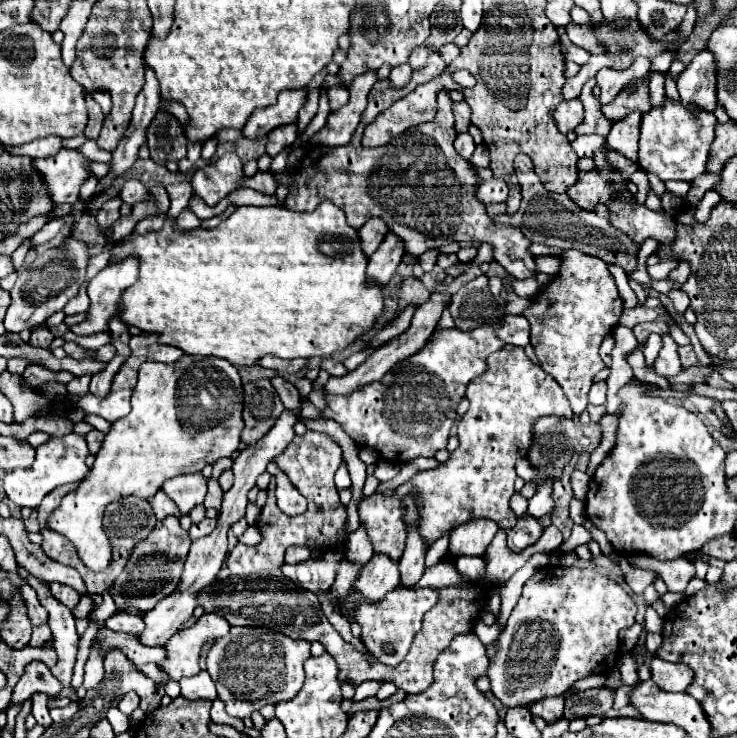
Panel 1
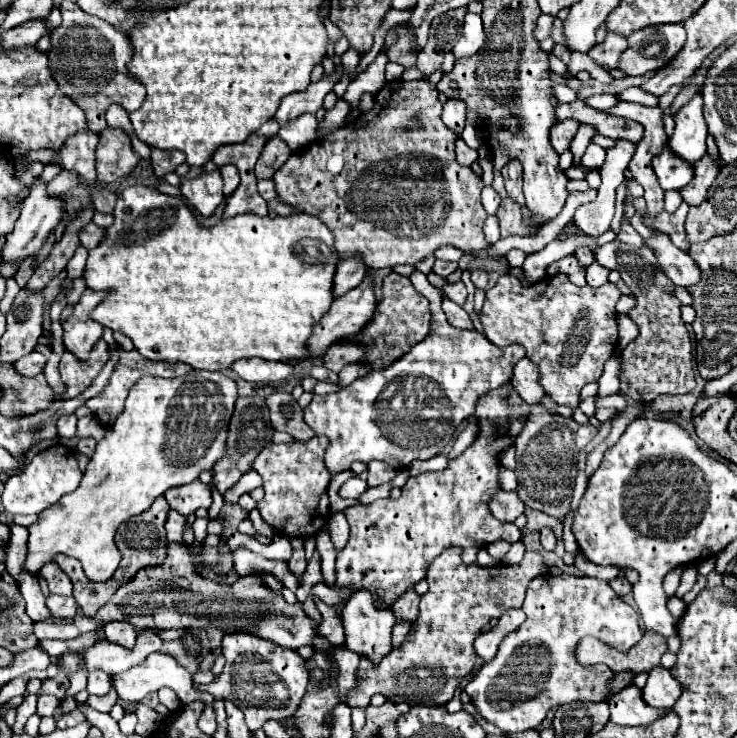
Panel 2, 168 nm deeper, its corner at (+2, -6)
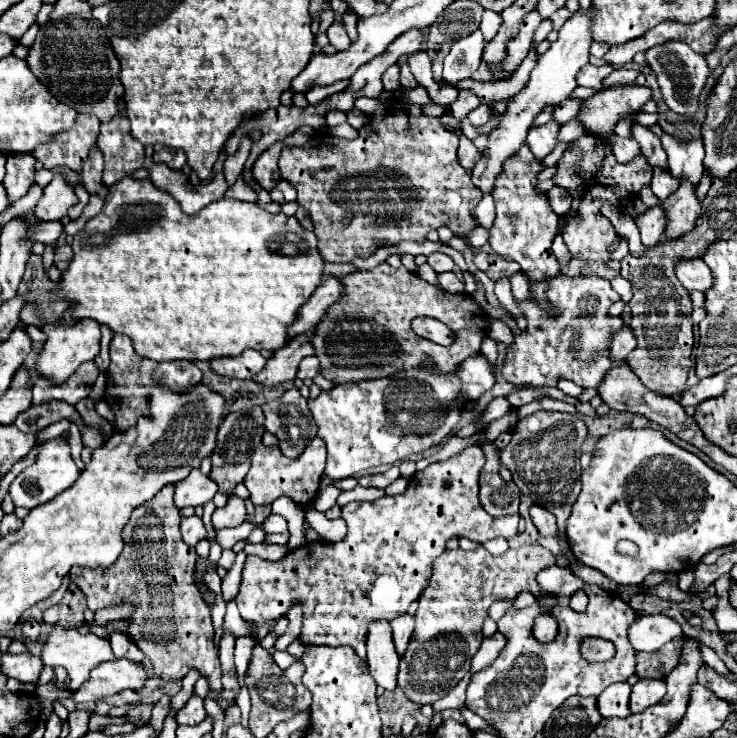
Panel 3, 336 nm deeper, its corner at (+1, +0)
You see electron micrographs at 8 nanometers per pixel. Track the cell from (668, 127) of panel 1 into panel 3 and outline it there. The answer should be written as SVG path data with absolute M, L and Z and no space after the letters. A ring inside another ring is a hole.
M655 169L653 179L651 179L651 191L655 193L655 197L657 197L659 201L667 199L667 197L677 189L677 187L679 187L679 181L675 181L675 179L671 177L669 171Z

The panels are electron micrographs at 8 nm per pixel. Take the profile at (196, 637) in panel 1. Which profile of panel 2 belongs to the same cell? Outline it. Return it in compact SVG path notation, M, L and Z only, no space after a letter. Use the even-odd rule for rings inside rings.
M152 653L148 655L148 659L144 663L140 663L138 667L132 667L130 671L126 673L120 673L120 675L114 675L114 687L118 691L118 697L128 701L128 703L138 703L142 701L148 693L154 693L158 691L160 687L170 687L174 689L178 698L182 703L190 703L190 701L202 701L205 704L212 705L214 702L213 696L206 691L197 691L192 689L192 675L186 667L182 667L172 655L168 653Z

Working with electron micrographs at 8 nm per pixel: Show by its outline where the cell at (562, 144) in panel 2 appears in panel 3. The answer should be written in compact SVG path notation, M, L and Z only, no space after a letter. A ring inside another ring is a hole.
M549 121L545 125L539 125L539 127L531 127L531 133L527 135L527 147L531 149L531 153L535 157L547 157L555 143L557 143L557 131L559 131L559 123L555 121Z

